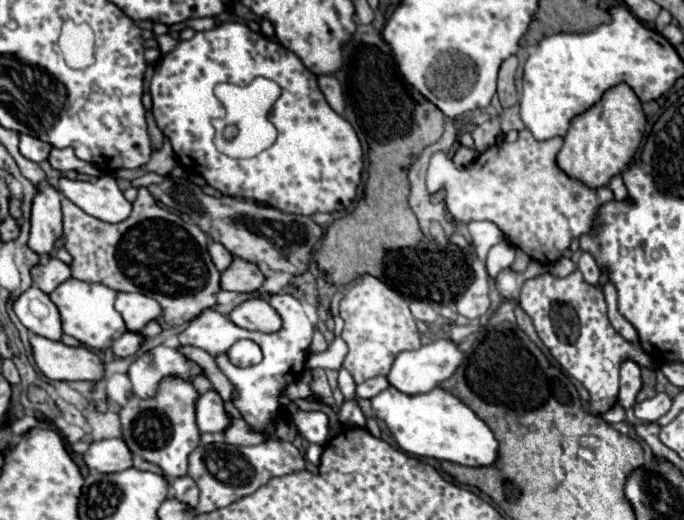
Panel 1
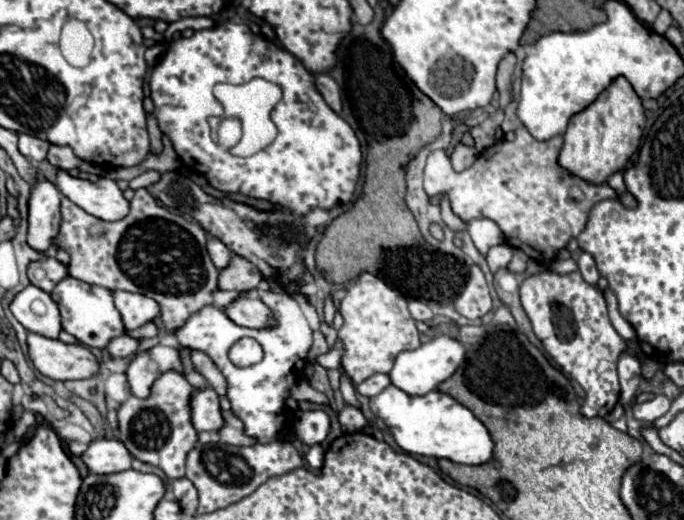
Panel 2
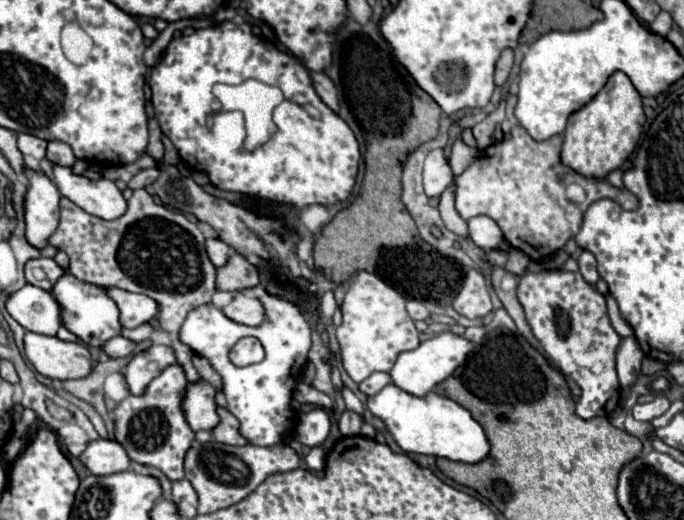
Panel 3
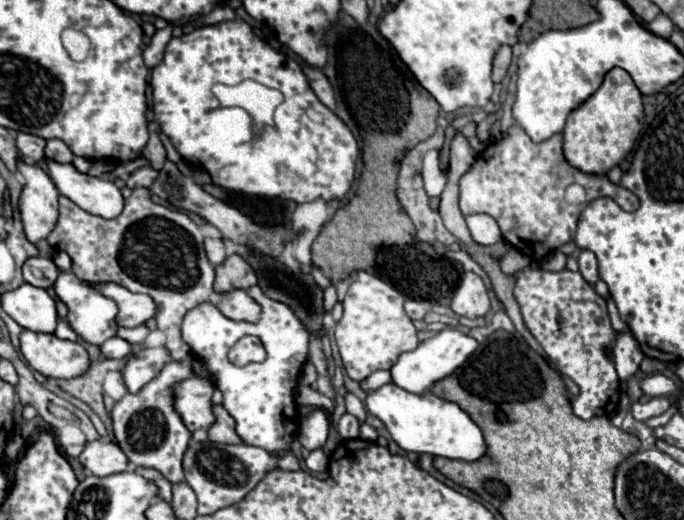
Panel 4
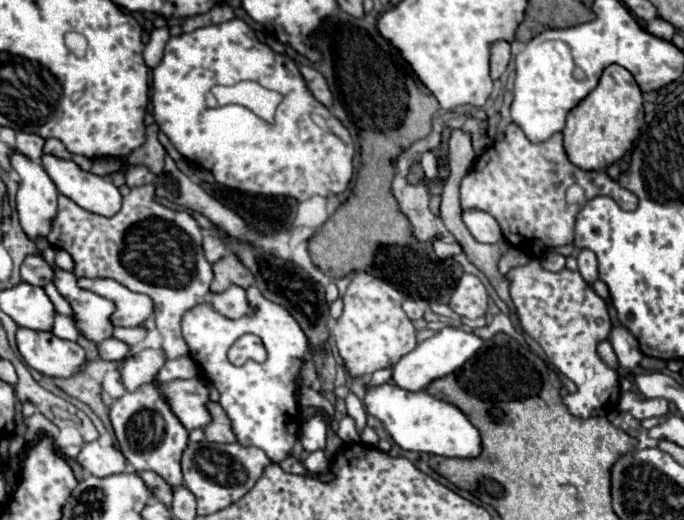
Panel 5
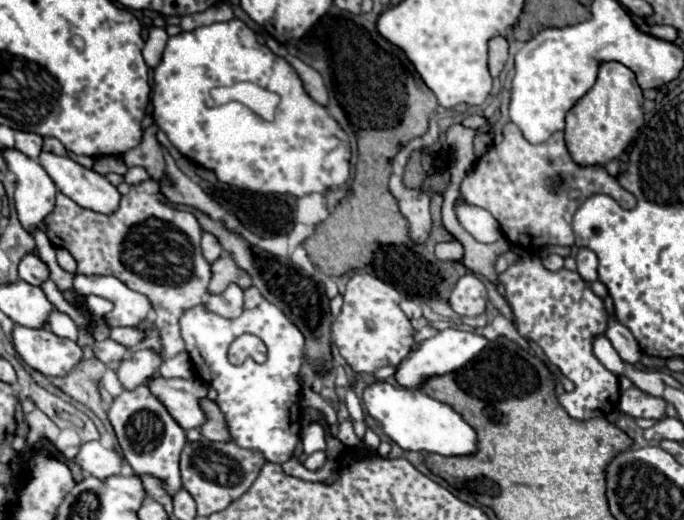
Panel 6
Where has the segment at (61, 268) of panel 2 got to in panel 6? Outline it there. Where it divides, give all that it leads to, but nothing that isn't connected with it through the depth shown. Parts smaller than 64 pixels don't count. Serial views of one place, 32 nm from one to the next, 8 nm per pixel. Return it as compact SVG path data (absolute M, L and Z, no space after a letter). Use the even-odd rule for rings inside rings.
M26 254L18 266L20 280L32 284L32 286L42 286L46 280L50 280L50 270L48 266L40 260L36 254Z

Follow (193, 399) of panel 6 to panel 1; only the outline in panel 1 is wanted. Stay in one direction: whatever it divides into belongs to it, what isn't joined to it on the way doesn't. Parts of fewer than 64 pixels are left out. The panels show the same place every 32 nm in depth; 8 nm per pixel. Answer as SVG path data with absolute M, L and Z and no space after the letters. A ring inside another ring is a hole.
M210 390L200 396L196 402L196 422L200 432L226 432L232 424L232 418L224 410L224 402L218 392Z

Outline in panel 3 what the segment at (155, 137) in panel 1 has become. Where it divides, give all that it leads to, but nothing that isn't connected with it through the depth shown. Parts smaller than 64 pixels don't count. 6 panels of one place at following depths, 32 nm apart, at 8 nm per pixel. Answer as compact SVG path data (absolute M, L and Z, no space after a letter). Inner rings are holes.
M154 118L148 120L148 130L150 130L150 144L148 144L148 154L154 156L156 160L162 160L162 154L164 154L164 146L160 142L160 128L158 128L158 122Z

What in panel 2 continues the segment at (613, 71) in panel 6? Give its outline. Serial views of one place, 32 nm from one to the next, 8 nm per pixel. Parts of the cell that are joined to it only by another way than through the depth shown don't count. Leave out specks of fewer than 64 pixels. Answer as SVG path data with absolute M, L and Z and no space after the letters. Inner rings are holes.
M618 78L598 96L596 102L574 114L564 134L558 164L588 184L604 184L614 172L620 172L630 156L638 150L644 124L646 116L642 100L624 78Z

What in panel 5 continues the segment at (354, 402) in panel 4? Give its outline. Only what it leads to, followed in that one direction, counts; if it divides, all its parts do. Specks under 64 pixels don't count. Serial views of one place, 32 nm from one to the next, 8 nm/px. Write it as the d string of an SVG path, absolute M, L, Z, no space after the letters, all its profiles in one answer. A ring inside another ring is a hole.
M352 392L346 396L346 408L348 408L348 414L356 420L358 432L362 432L362 428L366 426L366 410L358 398L352 398Z

